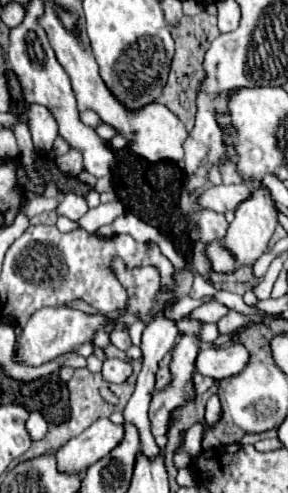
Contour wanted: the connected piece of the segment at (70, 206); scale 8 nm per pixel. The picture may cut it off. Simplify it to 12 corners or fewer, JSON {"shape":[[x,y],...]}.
{"shape":[[67,192],[55,214],[79,220],[89,208],[83,196]]}

